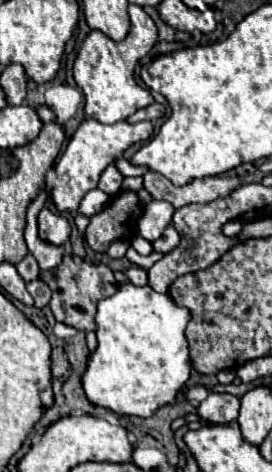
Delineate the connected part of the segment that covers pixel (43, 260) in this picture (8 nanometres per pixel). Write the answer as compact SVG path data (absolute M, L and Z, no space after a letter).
M41 191L37 195L37 199L27 209L25 241L27 241L29 253L37 259L41 271L47 271L47 269L53 269L53 267L60 265L65 254L65 248L52 245L39 237L39 231L37 231L37 215L39 215L39 211L43 207L45 207L45 191Z

